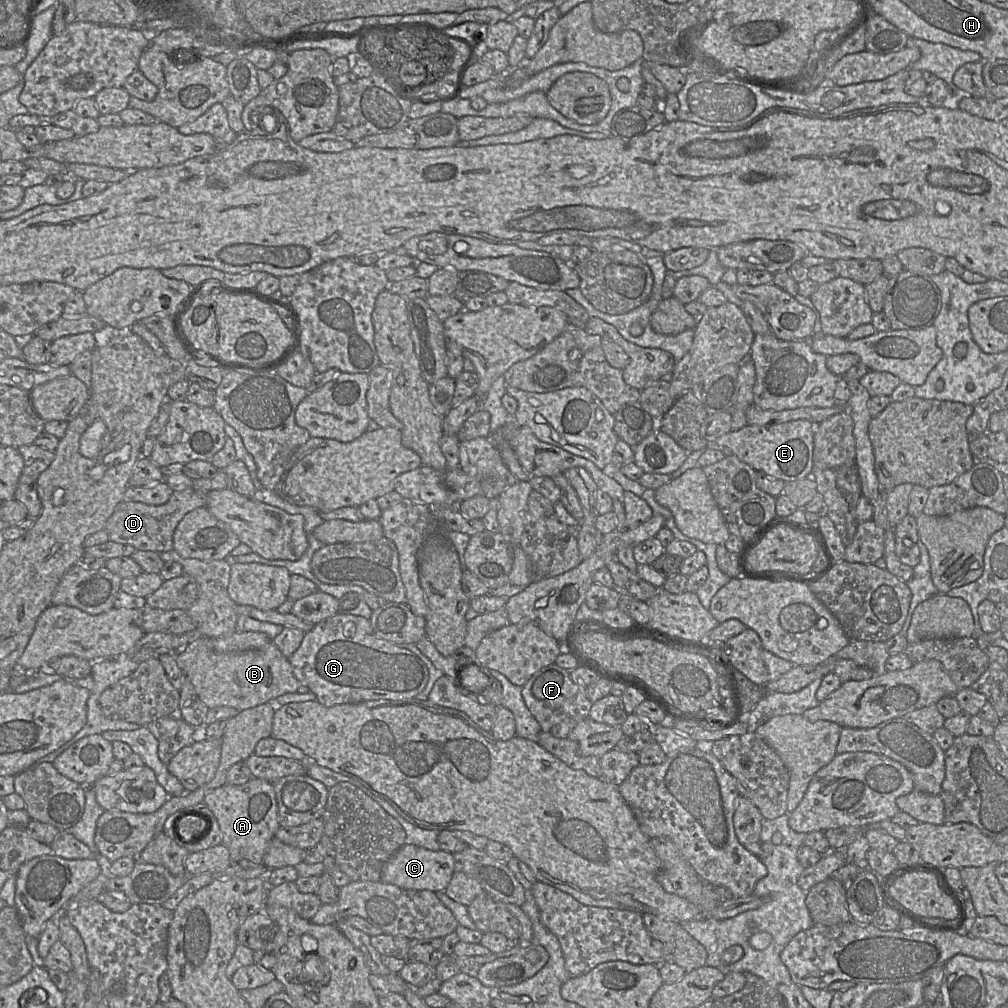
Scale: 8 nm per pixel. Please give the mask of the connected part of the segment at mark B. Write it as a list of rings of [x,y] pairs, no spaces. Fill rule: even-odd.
[[[199,637],[176,653],[176,661],[192,683],[198,698],[209,709],[227,706],[237,711],[245,710],[266,702],[273,702],[275,698],[283,694],[297,692],[300,684],[293,674],[289,659],[272,642],[258,649],[217,653],[210,648],[209,637]]]

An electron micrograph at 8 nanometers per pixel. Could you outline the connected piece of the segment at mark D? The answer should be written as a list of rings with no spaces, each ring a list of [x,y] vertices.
[[[218,469],[213,477],[192,479],[189,487],[181,491],[173,491],[169,500],[162,505],[122,500],[108,518],[104,530],[109,540],[133,546],[136,550],[158,553],[173,550],[174,530],[184,515],[197,507],[205,506],[208,492],[226,487],[226,473],[224,469]]]

